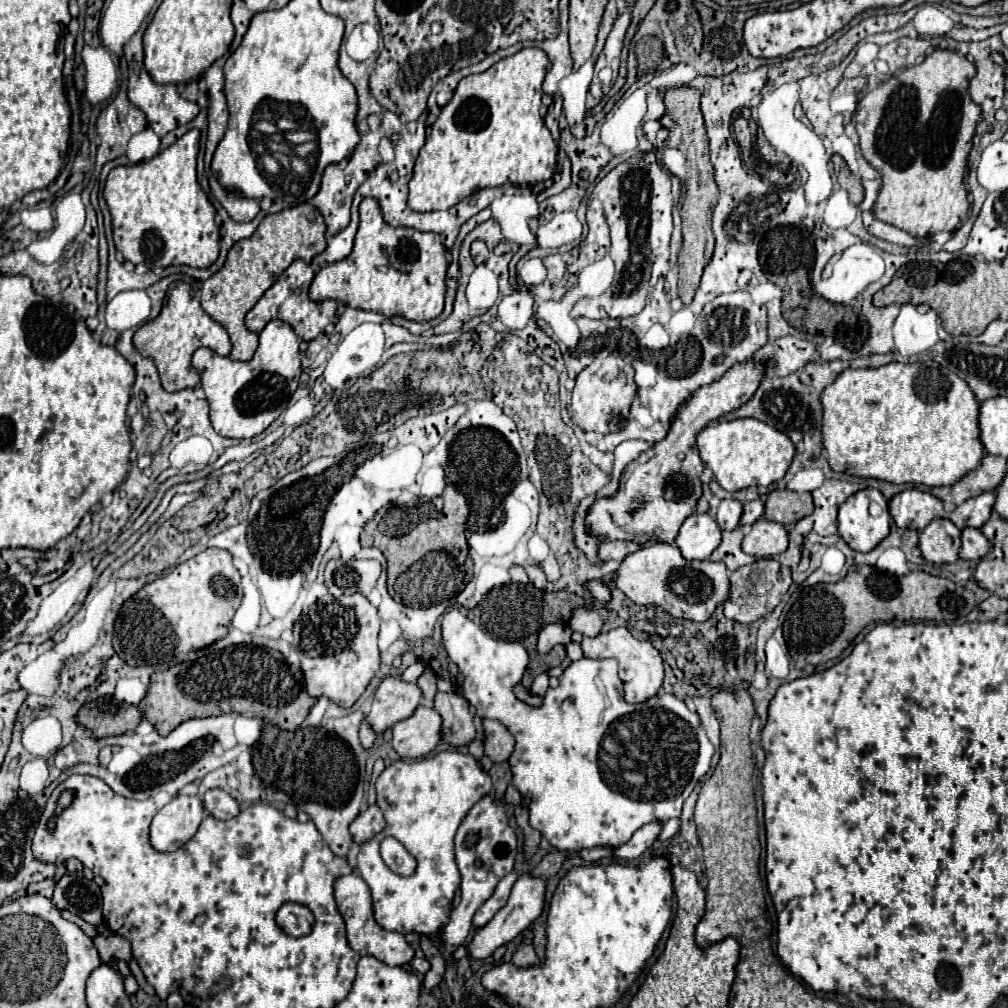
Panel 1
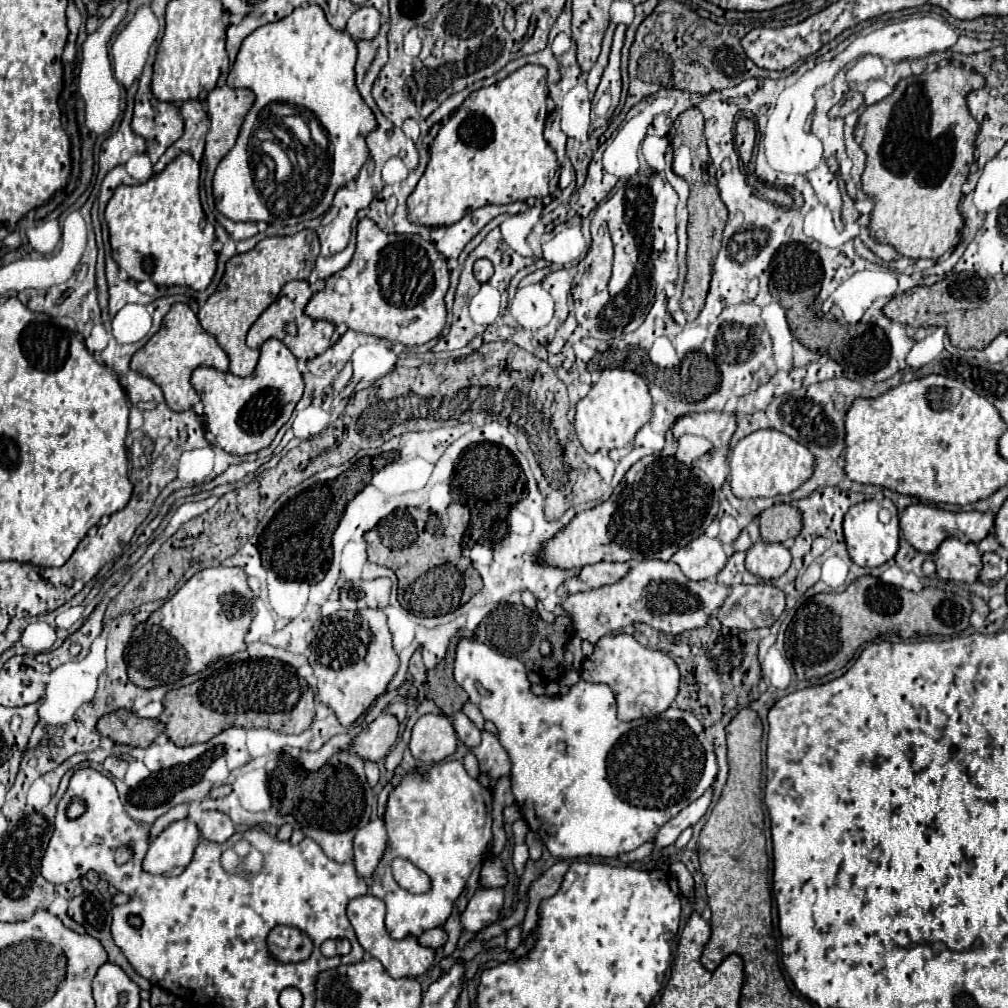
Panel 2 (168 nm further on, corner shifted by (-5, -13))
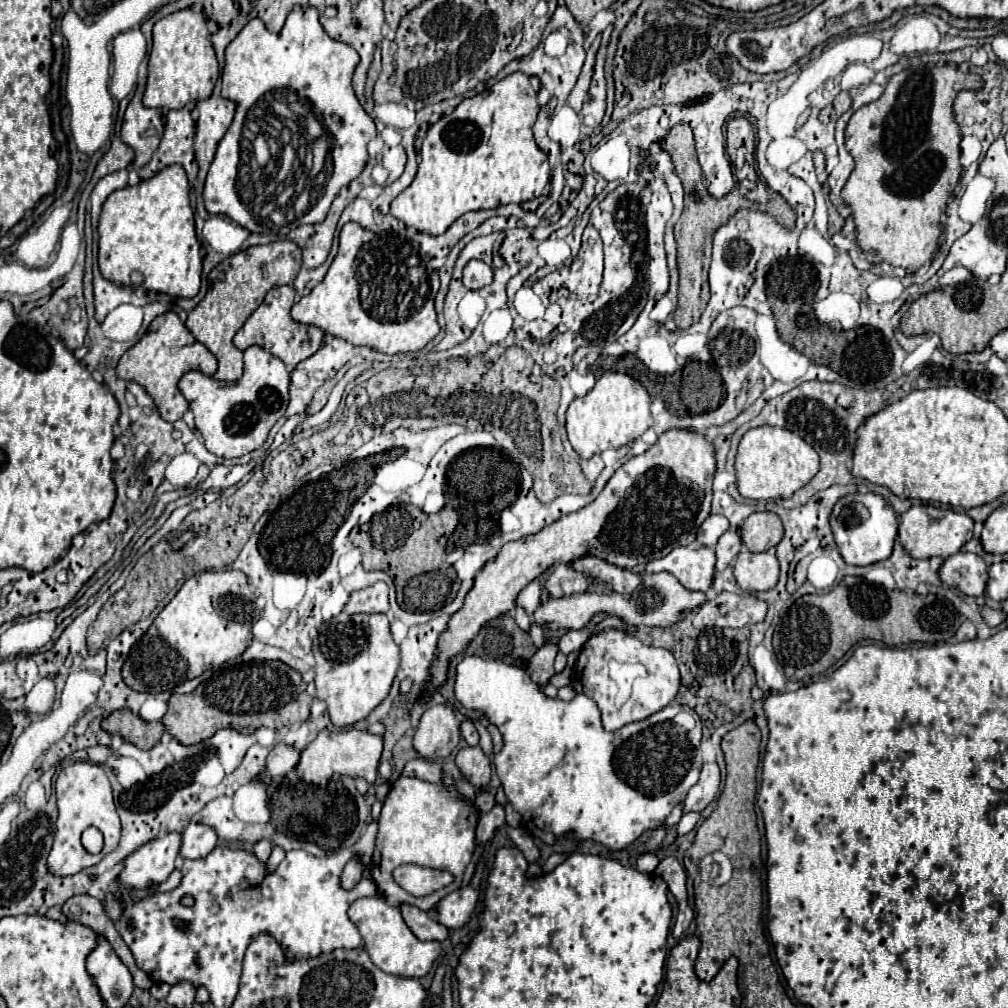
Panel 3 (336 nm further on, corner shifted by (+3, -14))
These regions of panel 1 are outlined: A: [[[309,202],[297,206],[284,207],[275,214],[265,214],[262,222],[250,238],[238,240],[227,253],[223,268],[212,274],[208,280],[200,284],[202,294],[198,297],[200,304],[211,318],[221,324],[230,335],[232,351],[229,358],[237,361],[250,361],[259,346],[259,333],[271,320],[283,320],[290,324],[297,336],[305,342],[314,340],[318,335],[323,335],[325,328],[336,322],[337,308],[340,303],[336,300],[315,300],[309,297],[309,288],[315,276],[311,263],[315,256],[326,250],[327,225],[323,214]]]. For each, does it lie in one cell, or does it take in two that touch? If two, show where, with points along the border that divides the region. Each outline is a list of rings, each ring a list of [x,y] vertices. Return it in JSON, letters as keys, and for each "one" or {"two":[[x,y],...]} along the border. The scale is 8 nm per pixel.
{"A":{"two":[[310,263],[296,259],[245,314],[245,325],[258,333]]}}

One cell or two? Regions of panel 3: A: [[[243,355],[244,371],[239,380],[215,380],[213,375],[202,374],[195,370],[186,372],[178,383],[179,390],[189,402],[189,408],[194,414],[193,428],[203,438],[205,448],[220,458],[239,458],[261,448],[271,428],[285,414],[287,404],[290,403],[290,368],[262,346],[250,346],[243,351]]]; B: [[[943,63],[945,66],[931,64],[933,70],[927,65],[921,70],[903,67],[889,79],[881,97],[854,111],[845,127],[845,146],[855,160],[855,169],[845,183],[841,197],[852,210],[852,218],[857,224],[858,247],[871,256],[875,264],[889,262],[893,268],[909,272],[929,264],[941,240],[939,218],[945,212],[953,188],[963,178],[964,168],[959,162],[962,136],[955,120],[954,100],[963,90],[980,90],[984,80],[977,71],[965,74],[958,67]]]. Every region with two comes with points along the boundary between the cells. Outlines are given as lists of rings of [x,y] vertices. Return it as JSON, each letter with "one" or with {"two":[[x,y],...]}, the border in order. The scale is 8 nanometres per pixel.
{"A":"one","B":"one"}

